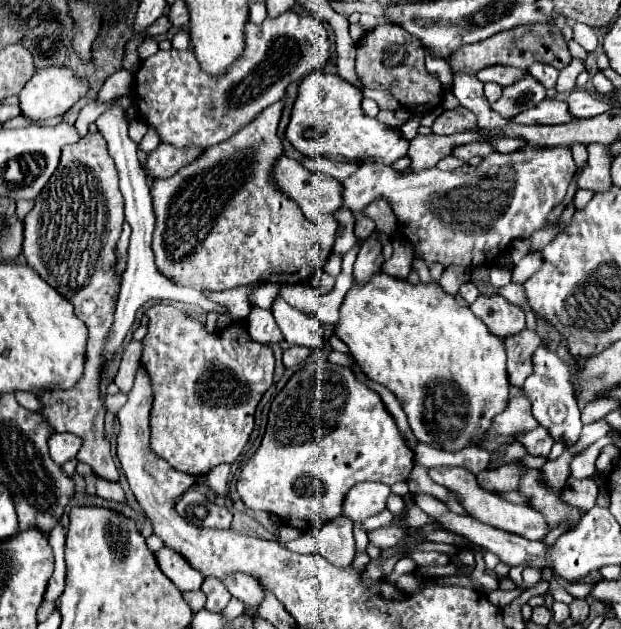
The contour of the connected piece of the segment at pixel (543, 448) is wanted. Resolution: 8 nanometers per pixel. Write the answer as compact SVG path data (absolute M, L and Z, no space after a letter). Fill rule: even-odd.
M535 428L531 432L521 434L517 438L517 442L521 442L525 446L525 450L533 456L547 456L553 446L553 440L549 440L549 434L543 428Z

